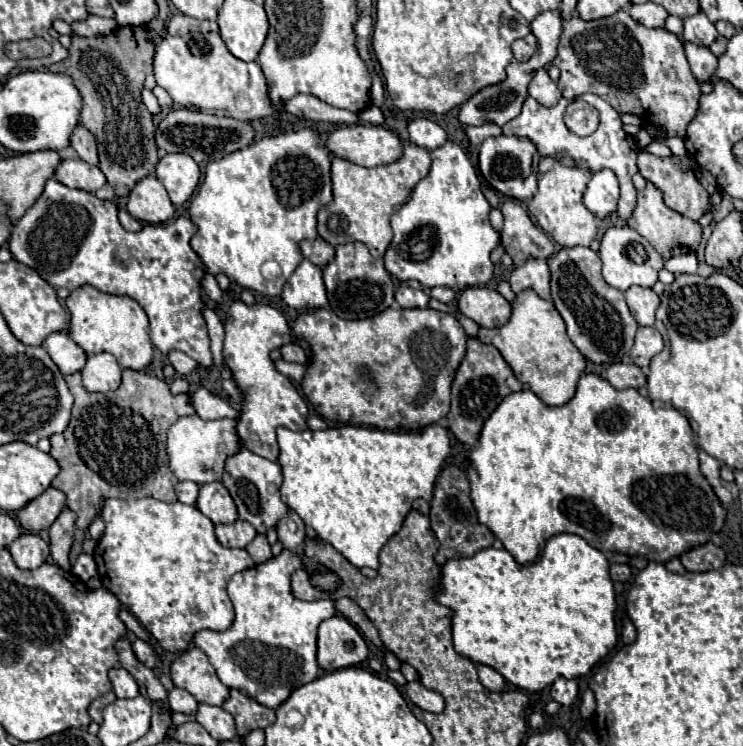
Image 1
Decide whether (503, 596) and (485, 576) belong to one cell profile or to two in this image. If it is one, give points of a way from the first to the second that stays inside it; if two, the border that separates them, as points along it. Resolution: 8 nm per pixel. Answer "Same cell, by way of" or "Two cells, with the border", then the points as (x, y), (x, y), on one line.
Same cell, by way of (507, 600), (506, 585), (493, 573)

